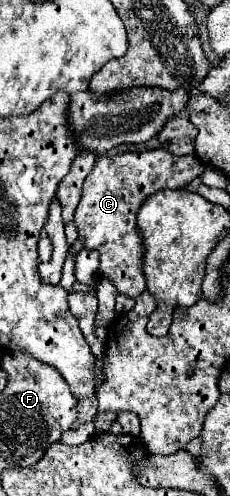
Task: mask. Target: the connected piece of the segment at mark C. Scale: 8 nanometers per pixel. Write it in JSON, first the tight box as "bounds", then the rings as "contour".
{"bounds":[74,149,204,297],"contour":[[[152,149],[144,153],[118,153],[114,157],[98,157],[94,169],[84,181],[84,193],[76,209],[74,221],[86,249],[100,253],[100,277],[116,283],[118,291],[128,297],[138,297],[146,291],[142,271],[142,235],[136,225],[140,205],[156,191],[182,189],[204,173],[204,165],[196,155],[176,157],[166,149]]]}

